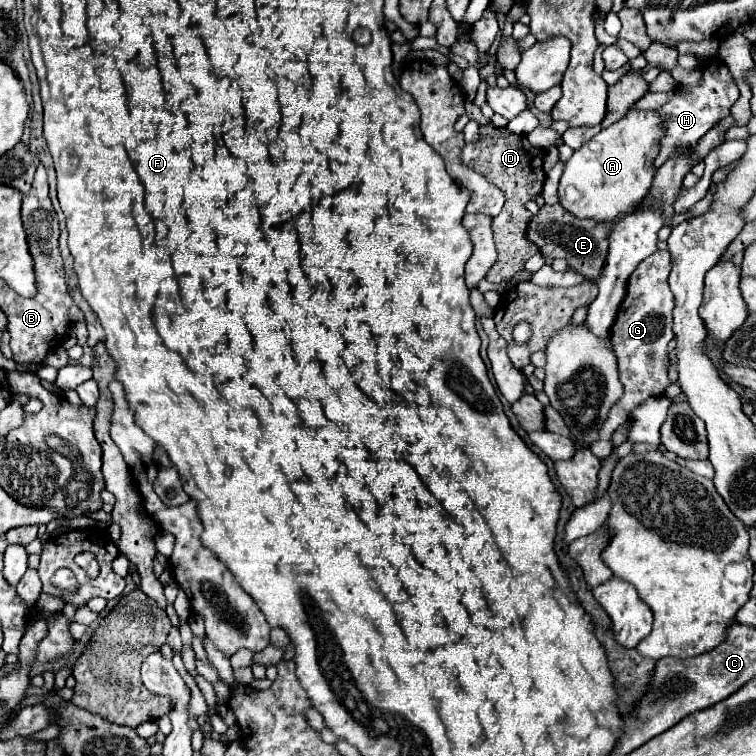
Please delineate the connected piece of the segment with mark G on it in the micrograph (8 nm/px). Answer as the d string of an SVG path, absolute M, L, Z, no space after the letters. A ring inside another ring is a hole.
M658 250L658 254L648 256L640 266L632 272L626 296L620 304L616 322L610 330L610 344L614 356L618 360L618 374L624 386L624 394L616 406L608 412L608 418L600 430L600 440L590 446L590 450L604 460L612 452L610 436L612 432L626 422L628 412L642 404L648 396L662 396L664 388L670 384L668 378L668 342L672 340L672 306L674 298L668 288L668 274L670 274L670 254L666 250Z

